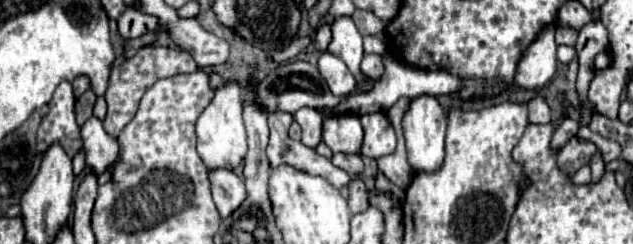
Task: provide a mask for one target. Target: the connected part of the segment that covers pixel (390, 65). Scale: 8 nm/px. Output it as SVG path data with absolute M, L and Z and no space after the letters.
M383 60L385 64L385 72L379 76L377 84L371 90L363 90L363 92L355 92L353 96L341 100L333 109L321 109L322 114L373 114L373 112L385 112L389 110L401 96L407 98L417 98L421 94L429 94L429 96L441 96L441 94L449 94L455 92L461 86L459 78L453 78L447 72L429 72L429 70L415 70L409 66L401 66L395 60Z

